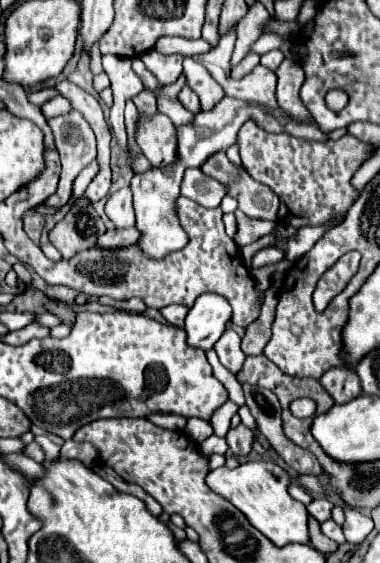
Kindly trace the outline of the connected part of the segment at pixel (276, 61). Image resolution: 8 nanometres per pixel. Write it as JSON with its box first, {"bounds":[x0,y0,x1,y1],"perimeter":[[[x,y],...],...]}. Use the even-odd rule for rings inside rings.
{"bounds":[261,51,285,71],"perimeter":[[[269,51],[269,53],[261,55],[261,65],[267,67],[267,69],[271,69],[271,71],[275,71],[281,65],[283,59],[285,59],[285,55],[281,51]]]}

